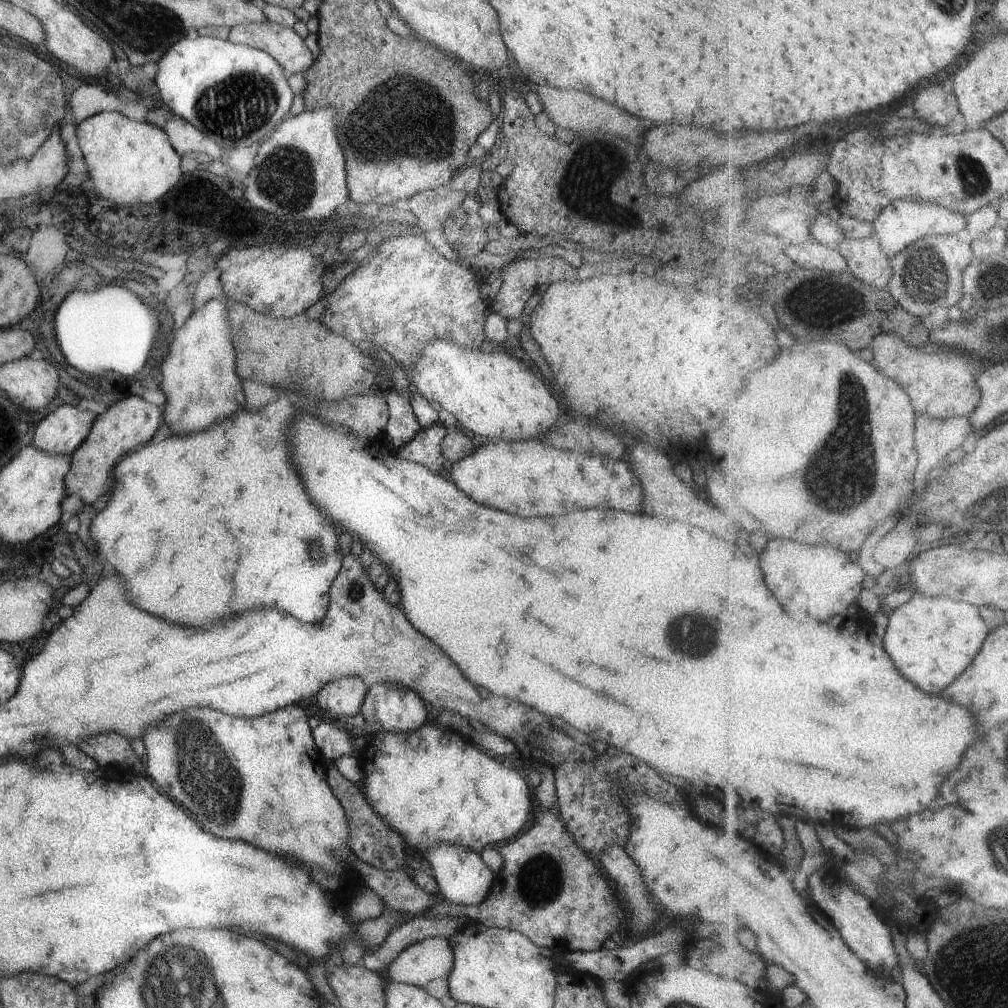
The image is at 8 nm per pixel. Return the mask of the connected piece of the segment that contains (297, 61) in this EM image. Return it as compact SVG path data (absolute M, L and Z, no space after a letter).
M269 21L232 26L226 39L265 52L289 74L303 73L313 62L304 40L291 27Z

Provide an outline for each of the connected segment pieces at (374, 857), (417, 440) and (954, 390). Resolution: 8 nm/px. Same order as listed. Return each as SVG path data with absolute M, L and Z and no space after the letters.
M331 762L326 764L325 776L331 792L335 795L335 798L337 798L341 808L344 810L348 828L352 829L348 838L348 845L352 850L352 854L372 867L384 871L392 871L393 869L404 867L405 854L403 854L402 838L377 816L377 813L366 801L359 785L343 778Z
M441 423L420 428L409 442L397 449L397 456L422 464L433 473L446 474L448 464L440 453L440 442L445 433L445 427Z
M900 330L878 334L874 338L872 350L877 356L879 370L883 370L883 374L887 374L889 378L895 378L895 382L899 382L907 390L907 394L911 394L911 402L915 402L915 412L945 420L953 416L969 416L977 410L982 402L982 390L979 388L977 376L986 364L961 347L948 347L935 342L922 349L909 344L905 336Z

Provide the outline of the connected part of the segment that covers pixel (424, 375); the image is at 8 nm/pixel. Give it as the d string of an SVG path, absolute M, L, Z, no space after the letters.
M431 339L420 352L417 362L408 372L410 389L429 402L437 402L441 408L451 412L457 422L473 434L486 436L488 440L527 441L543 440L547 432L554 430L553 423L559 416L559 406L551 396L549 384L526 363L502 351L490 353L478 349L466 349L445 339Z

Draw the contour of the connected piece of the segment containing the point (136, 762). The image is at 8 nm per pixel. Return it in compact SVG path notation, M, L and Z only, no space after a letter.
M113 732L83 740L79 744L79 750L83 750L99 766L119 764L121 768L131 767L135 774L144 774L144 765L131 750L127 738Z

